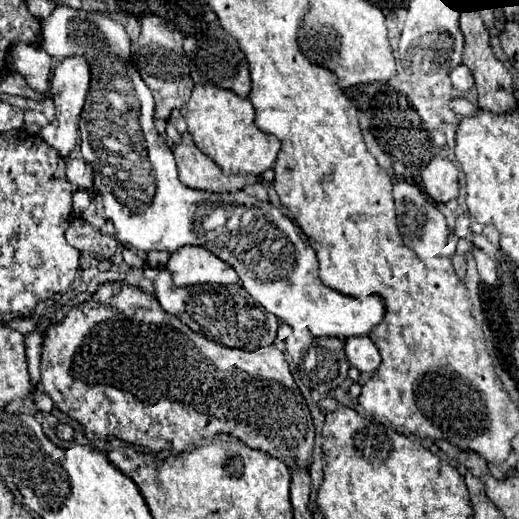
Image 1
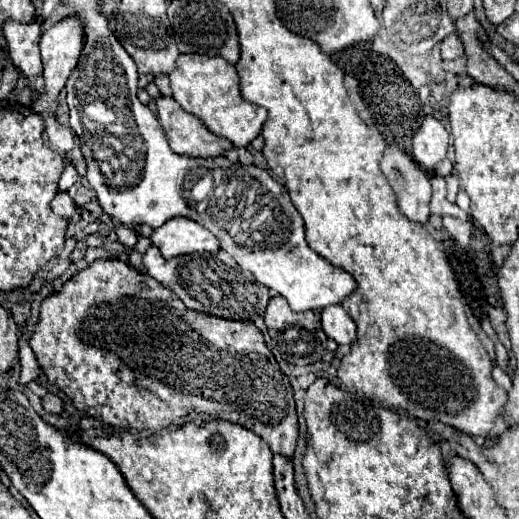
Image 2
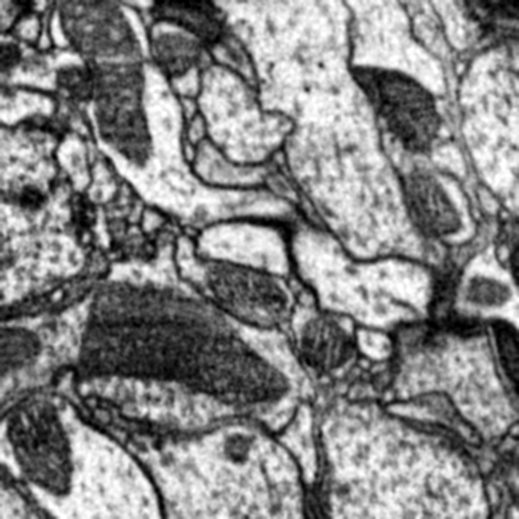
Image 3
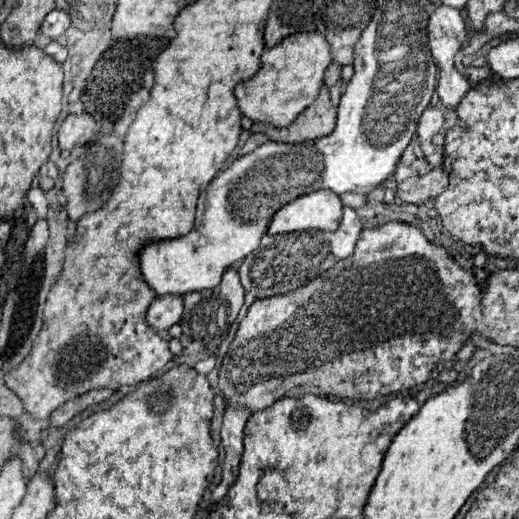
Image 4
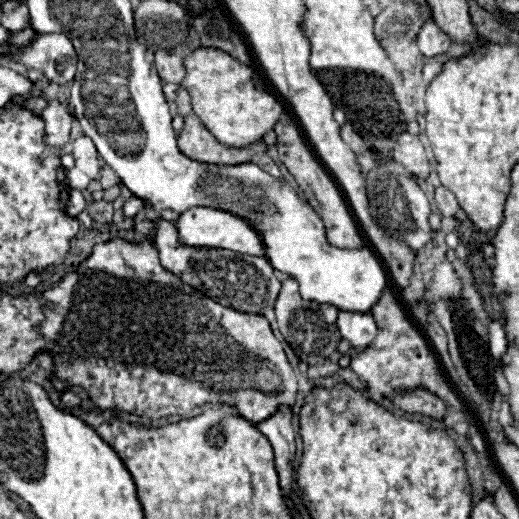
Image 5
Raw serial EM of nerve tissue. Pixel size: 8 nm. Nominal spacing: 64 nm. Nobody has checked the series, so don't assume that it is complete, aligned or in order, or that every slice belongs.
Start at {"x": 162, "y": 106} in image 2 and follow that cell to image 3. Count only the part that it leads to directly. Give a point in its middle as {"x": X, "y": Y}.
{"x": 209, "y": 164}

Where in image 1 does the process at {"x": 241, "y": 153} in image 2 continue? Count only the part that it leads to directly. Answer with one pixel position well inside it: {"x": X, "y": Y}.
{"x": 258, "y": 190}

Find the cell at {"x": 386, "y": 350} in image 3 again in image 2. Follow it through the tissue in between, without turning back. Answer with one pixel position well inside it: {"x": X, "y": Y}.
{"x": 337, "y": 323}

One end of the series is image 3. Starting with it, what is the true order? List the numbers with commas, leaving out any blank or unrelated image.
3, 5, 4, 1, 2

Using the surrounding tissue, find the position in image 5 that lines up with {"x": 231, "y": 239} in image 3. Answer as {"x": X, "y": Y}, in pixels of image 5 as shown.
{"x": 216, "y": 223}

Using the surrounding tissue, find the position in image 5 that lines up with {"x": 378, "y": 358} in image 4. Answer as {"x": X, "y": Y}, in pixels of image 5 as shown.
{"x": 137, "y": 380}

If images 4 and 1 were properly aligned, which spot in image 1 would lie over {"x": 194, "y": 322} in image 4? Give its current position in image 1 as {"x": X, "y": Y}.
{"x": 335, "y": 367}

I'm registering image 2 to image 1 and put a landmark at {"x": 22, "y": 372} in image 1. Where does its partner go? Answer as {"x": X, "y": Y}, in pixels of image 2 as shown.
{"x": 13, "y": 344}

